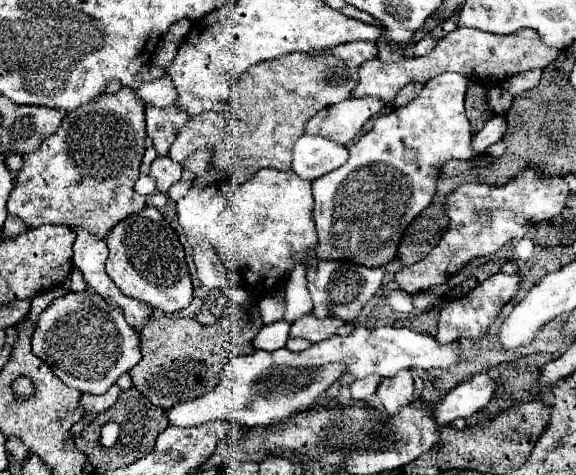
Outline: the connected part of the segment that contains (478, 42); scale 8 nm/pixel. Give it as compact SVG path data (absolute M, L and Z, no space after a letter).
M456 29L444 39L440 39L440 43L426 57L406 57L398 63L382 63L380 59L364 63L364 67L360 67L360 83L356 85L356 91L352 91L352 97L368 95L376 99L386 99L388 107L392 107L394 97L402 87L406 87L408 83L418 83L418 81L426 83L428 79L444 71L454 71L468 77L470 81L488 85L484 83L484 79L504 81L512 75L520 75L532 69L544 69L558 55L560 55L560 49L544 45L540 35L534 29L520 29L512 35L494 35L494 33L484 33L476 29Z

